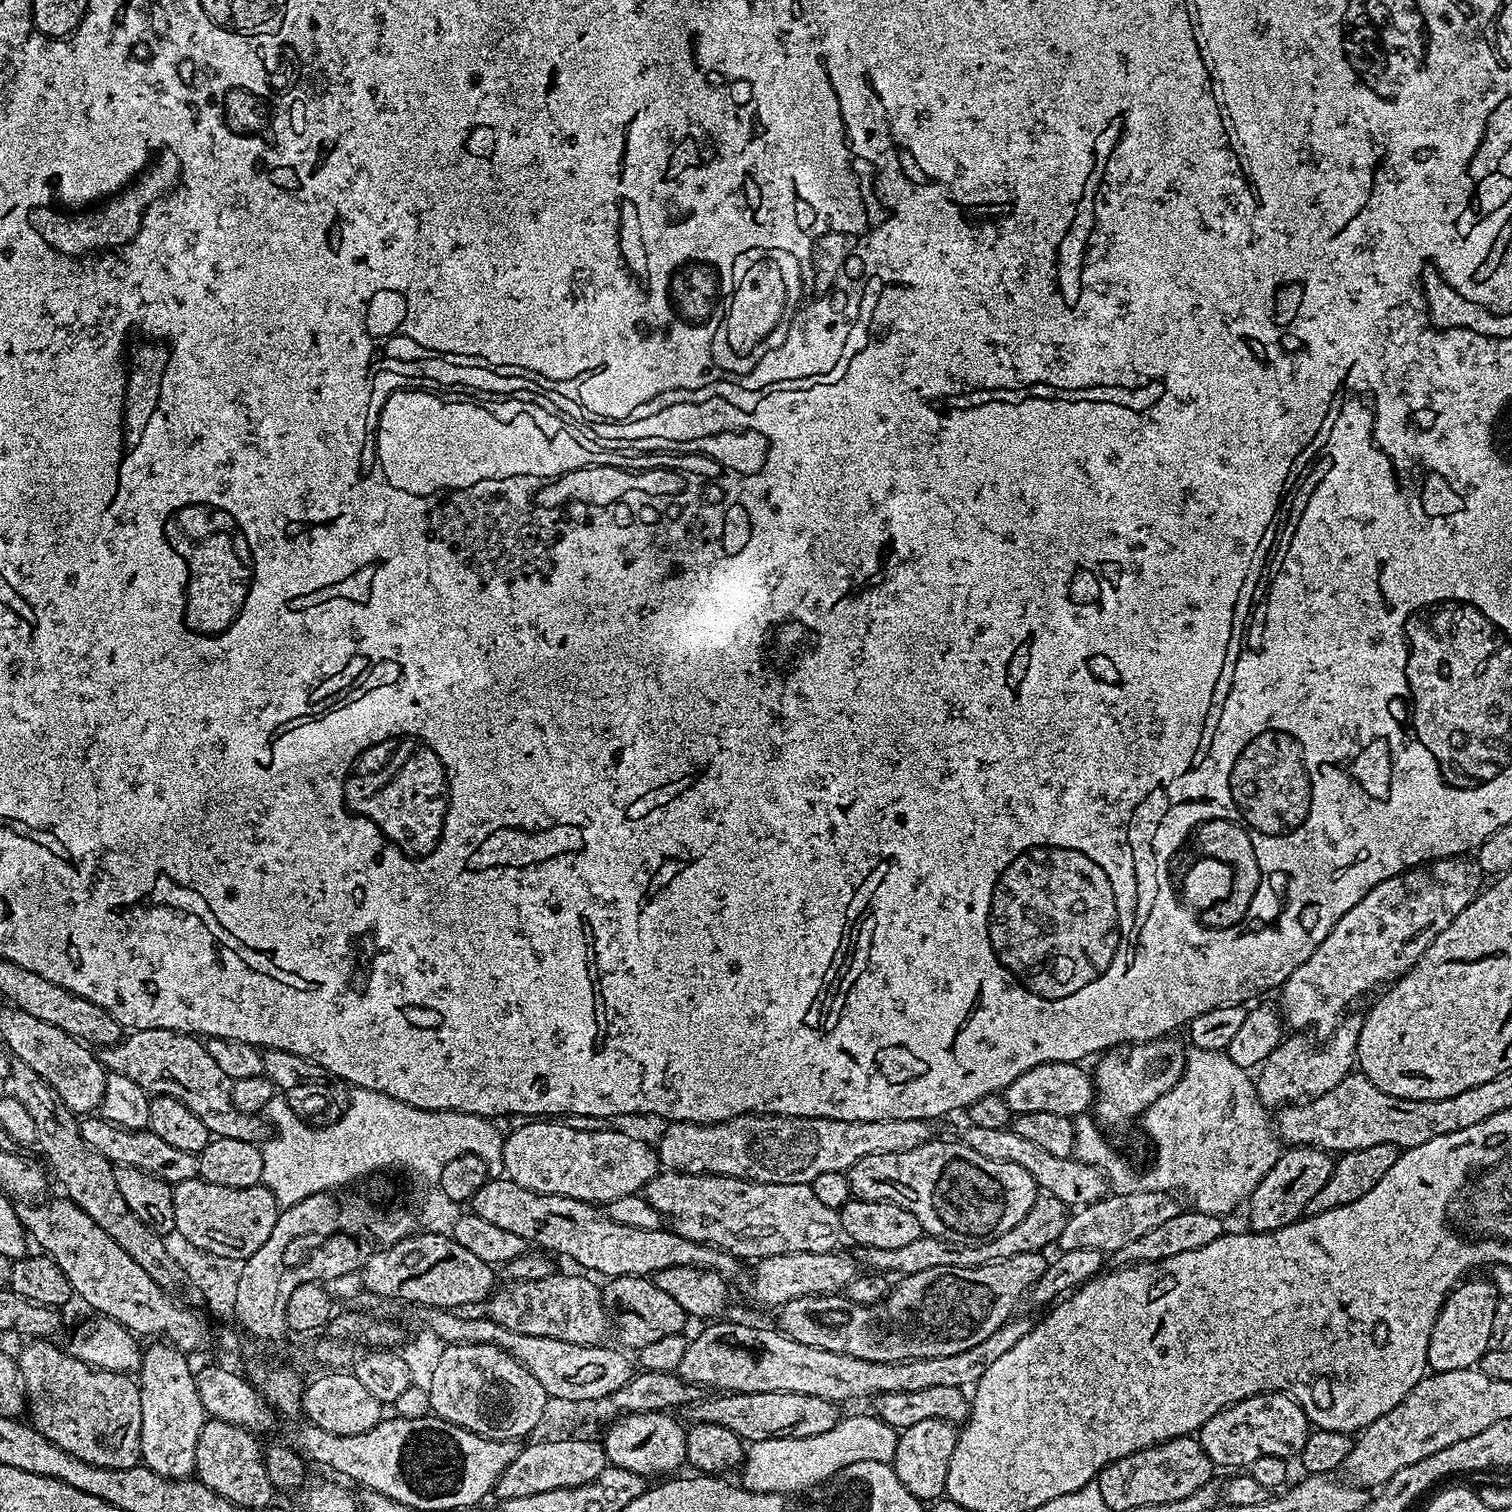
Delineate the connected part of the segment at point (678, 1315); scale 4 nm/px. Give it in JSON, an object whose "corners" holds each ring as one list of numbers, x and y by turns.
{"corners":[[642,1276,611,1277,603,1285,602,1295,604,1298,604,1309,607,1310,611,1323,614,1325,615,1335,616,1332,620,1335,621,1342,619,1341,619,1343,625,1349,638,1350,642,1346,647,1346,649,1342,657,1341,658,1338,666,1338,666,1334,681,1334,685,1331,684,1323,689,1323,690,1320,688,1313,682,1310,682,1306,678,1306,678,1302,674,1302,674,1298,670,1298,670,1294,658,1290,656,1281,652,1278]]}

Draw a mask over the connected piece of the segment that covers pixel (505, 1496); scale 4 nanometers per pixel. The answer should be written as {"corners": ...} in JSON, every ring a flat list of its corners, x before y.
{"corners":[[540,1440,537,1444,525,1443,518,1458,502,1470,494,1489,497,1501,523,1498,525,1494,542,1494,542,1490,562,1490,594,1482,602,1470,609,1467,603,1443,592,1440]]}

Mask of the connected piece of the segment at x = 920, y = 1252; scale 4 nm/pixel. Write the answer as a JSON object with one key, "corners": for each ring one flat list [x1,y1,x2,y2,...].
{"corners":[[1047,1194,1037,1195,1034,1206,1018,1226,1006,1230,993,1240,983,1242,953,1242,939,1240,936,1236,922,1235,918,1242,909,1242,907,1246,898,1246,898,1250,878,1250,877,1248,857,1247,854,1256,865,1269,875,1270,880,1274,899,1274,909,1276,918,1274,921,1270,934,1270,934,1266,978,1266,979,1264,998,1264,1006,1258,1014,1258,1018,1254,1031,1252,1043,1253,1059,1241,1062,1230,1066,1230,1066,1222,1070,1215,1069,1205,1062,1203,1058,1198]]}

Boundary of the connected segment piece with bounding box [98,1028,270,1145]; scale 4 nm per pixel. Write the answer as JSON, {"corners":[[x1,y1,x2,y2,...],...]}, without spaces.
{"corners":[[165,1028,132,1030,119,1043,101,1047,100,1062,108,1072,126,1074,152,1096,178,1098,206,1126,213,1136,242,1138,242,1142,263,1145,269,1139,270,1125,259,1115,242,1112,232,1101,232,1079,206,1054,206,1046,187,1032]]}

